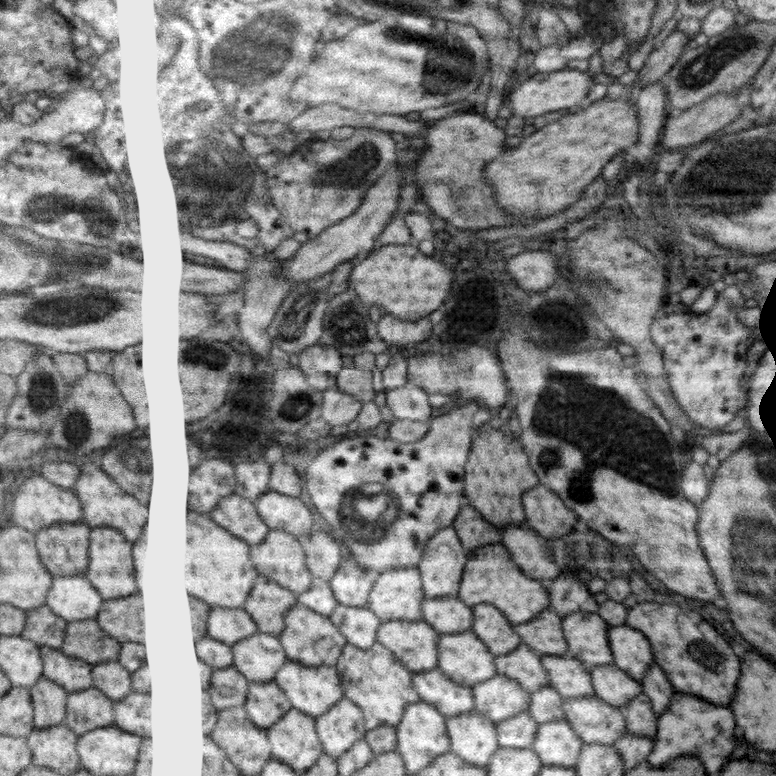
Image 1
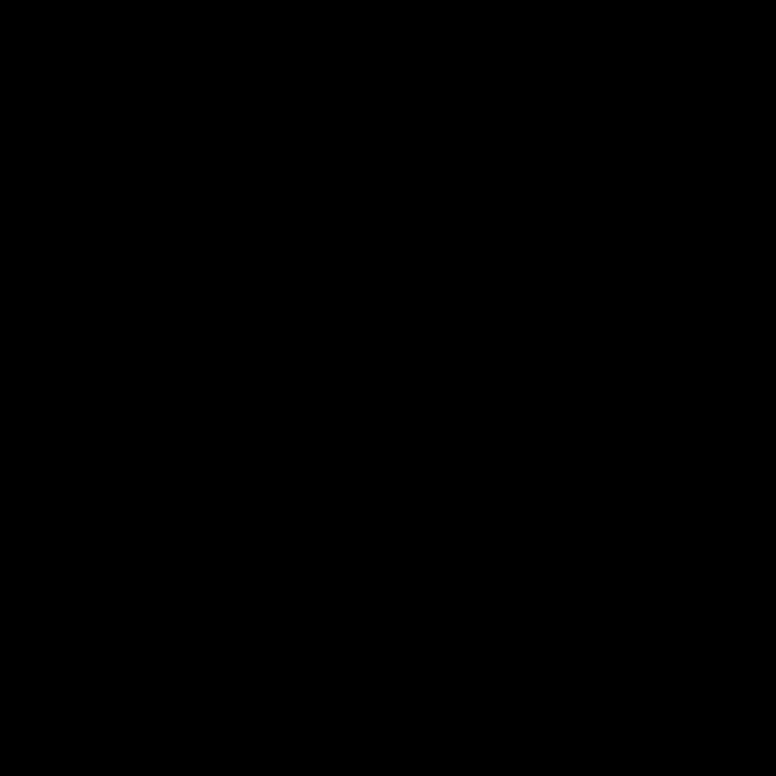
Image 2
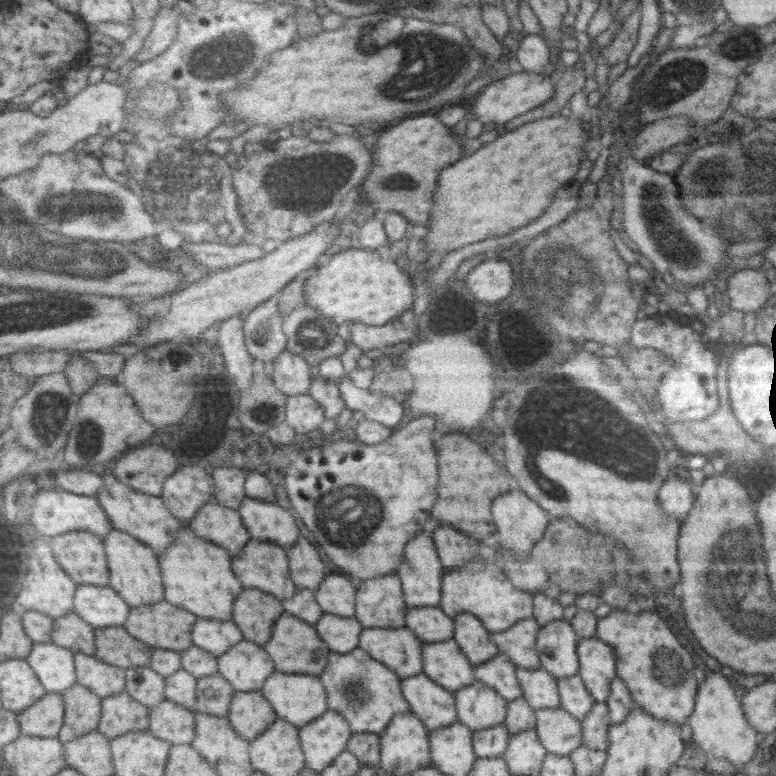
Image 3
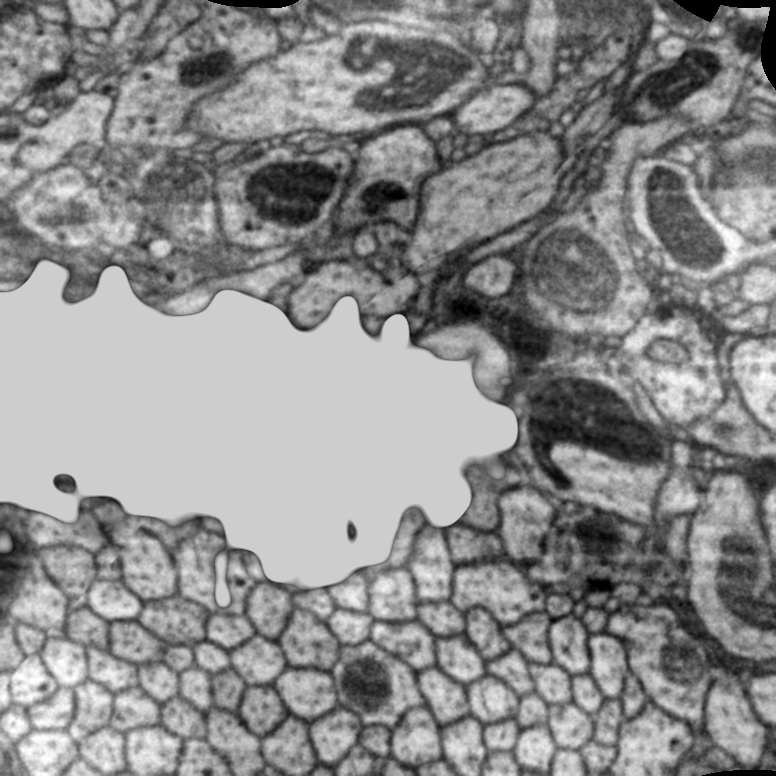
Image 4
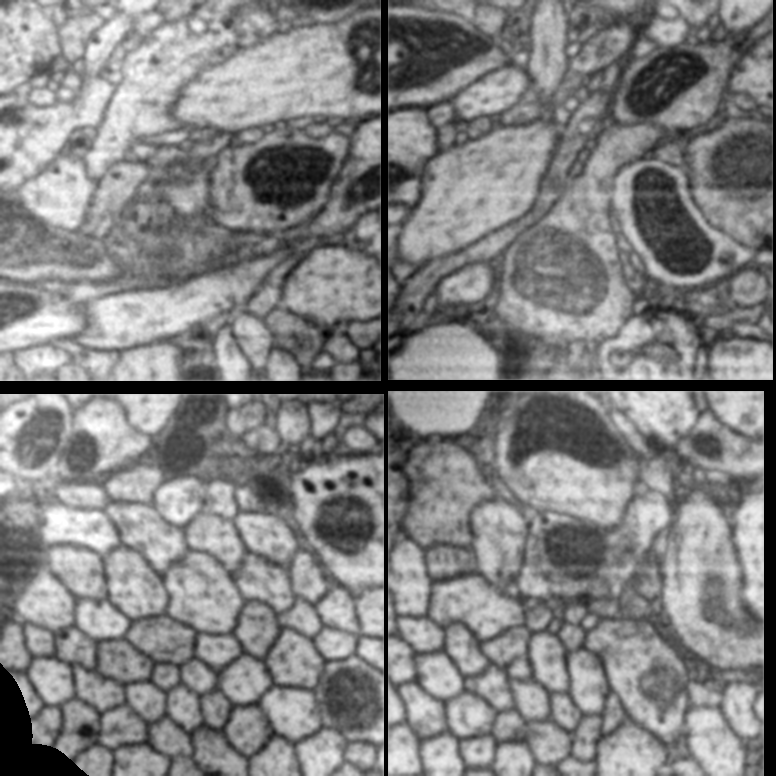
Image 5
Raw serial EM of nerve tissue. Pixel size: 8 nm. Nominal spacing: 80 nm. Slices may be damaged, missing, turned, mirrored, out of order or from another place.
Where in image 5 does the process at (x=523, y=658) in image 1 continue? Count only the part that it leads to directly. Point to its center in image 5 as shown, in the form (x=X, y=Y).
(x=492, y=686)

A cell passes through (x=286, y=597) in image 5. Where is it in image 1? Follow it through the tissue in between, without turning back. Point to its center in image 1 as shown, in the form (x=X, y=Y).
(x=280, y=557)

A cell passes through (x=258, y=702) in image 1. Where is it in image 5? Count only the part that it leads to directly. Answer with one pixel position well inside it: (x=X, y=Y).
(x=248, y=729)

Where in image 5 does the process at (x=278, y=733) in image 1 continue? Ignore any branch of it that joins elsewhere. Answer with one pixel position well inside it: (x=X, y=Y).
(x=276, y=766)

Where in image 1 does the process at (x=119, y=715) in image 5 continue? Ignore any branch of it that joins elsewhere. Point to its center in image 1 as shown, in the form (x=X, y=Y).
(x=88, y=710)

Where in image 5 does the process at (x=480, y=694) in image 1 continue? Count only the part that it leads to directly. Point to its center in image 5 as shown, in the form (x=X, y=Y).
(x=469, y=715)

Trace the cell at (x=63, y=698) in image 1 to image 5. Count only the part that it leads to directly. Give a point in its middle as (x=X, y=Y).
(x=82, y=729)

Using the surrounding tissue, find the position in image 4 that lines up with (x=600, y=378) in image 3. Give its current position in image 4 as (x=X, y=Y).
(x=610, y=369)

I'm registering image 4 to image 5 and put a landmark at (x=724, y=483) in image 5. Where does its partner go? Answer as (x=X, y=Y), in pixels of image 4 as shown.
(x=747, y=472)

